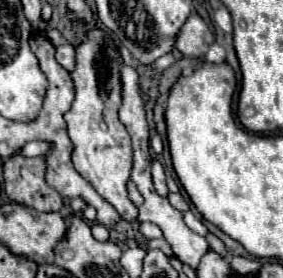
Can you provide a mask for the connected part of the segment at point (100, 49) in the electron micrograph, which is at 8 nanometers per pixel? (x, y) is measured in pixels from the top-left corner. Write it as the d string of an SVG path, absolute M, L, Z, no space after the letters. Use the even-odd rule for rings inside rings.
M90 28L84 32L84 40L74 46L76 62L70 78L74 82L76 98L70 110L64 114L68 136L74 144L72 162L74 168L88 180L94 190L108 200L124 220L134 222L138 210L128 200L126 182L130 180L132 170L132 148L130 148L130 134L118 120L118 110L122 104L122 56L110 32L102 28Z

